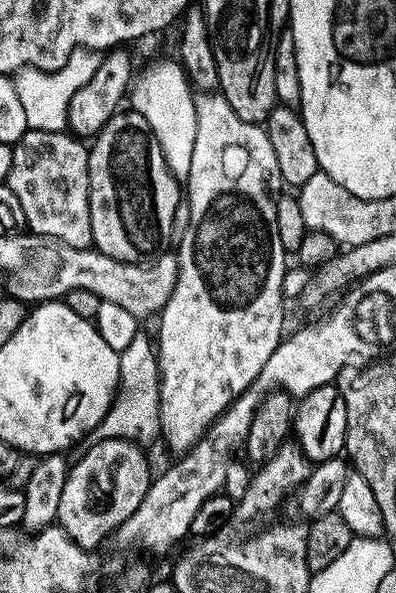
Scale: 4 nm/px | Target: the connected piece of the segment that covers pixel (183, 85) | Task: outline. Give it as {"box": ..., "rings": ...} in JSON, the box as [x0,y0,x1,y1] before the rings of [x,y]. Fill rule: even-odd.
{"box":[131,61,197,176],"rings":[[[180,61],[157,62],[136,75],[131,86],[131,106],[155,132],[159,148],[167,160],[167,168],[178,176],[191,172],[191,152],[195,149],[197,121],[195,120],[194,89],[189,85],[189,77],[181,67]]]}

